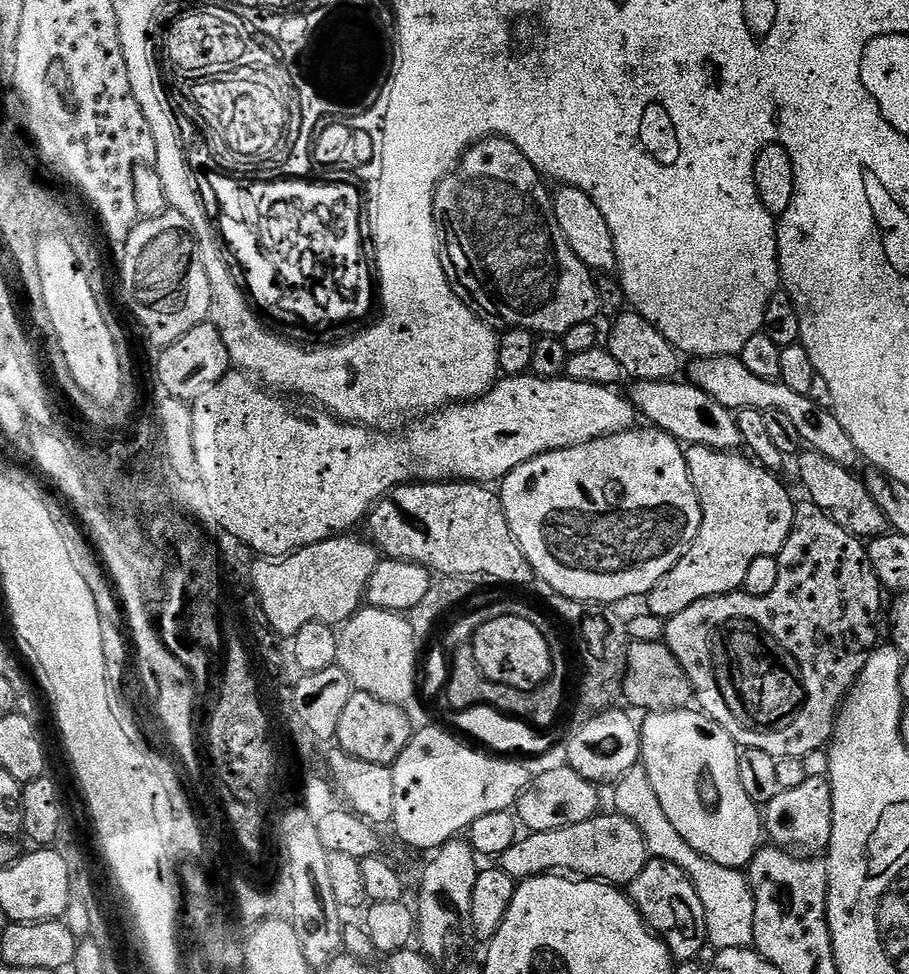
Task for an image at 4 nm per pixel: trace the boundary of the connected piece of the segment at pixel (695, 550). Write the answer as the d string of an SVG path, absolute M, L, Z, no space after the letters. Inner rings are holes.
M691 446L685 451L688 473L698 494L698 502L702 506L702 522L694 542L686 550L683 558L664 575L658 586L654 586L654 590L647 594L647 611L665 622L674 618L674 614L682 614L686 606L694 606L694 602L741 591L746 582L746 569L754 563L754 558L777 557L787 545L796 513L794 499L792 500L791 494L784 489L783 482L776 477L779 475L760 467L747 455L740 455L739 451L719 452L706 446Z

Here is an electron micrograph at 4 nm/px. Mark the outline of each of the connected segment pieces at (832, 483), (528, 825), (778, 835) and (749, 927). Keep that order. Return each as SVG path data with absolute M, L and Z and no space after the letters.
M811 450L801 451L796 462L800 484L808 491L807 499L817 504L834 522L838 522L842 530L851 536L859 536L865 542L889 531L886 514L878 510L878 502L870 498L870 490L866 490L863 479L859 475L855 476L857 473L853 469L844 468L838 462L826 458L826 454Z
M570 767L548 768L525 788L514 812L519 823L528 832L562 830L562 826L574 826L578 822L586 822L591 816L597 815L601 811L600 792L601 789L597 785L591 784Z
M827 776L806 778L802 786L794 790L782 790L763 809L764 832L773 845L793 854L827 853L830 834L834 826L834 802L832 787Z
M643 763L634 765L622 779L615 781L612 790L615 815L630 818L630 822L634 822L638 830L642 830L649 857L674 862L678 870L688 875L694 890L698 890L698 898L702 898L702 910L706 914L708 944L716 950L751 949L754 938L754 894L747 875L741 869L710 862L705 856L698 854L694 846L686 843L682 834L674 830L674 826L670 826L670 818L666 818L666 810L662 810L658 794L654 794L654 786L650 786L650 778L646 778Z

